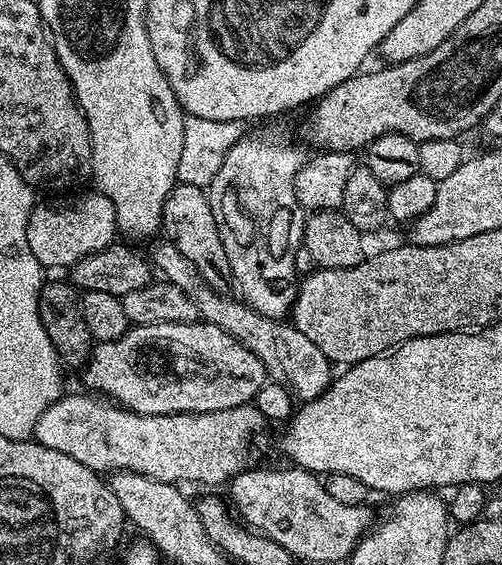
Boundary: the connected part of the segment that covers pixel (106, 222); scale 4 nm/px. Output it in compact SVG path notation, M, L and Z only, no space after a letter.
M88 189L44 197L41 203L39 200L33 206L26 221L26 245L30 245L30 253L34 253L41 268L70 269L82 257L98 253L117 242L116 214L114 205L110 205L110 197L95 189L84 190Z

